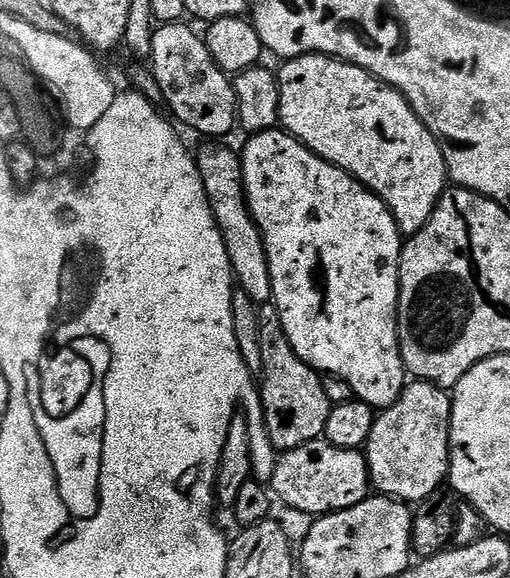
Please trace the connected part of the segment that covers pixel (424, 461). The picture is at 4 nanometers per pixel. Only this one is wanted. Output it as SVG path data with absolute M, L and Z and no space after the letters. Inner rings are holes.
M425 380L405 383L402 394L377 415L370 438L362 451L368 463L371 487L381 496L403 500L415 506L430 494L441 491L448 480L452 397Z

